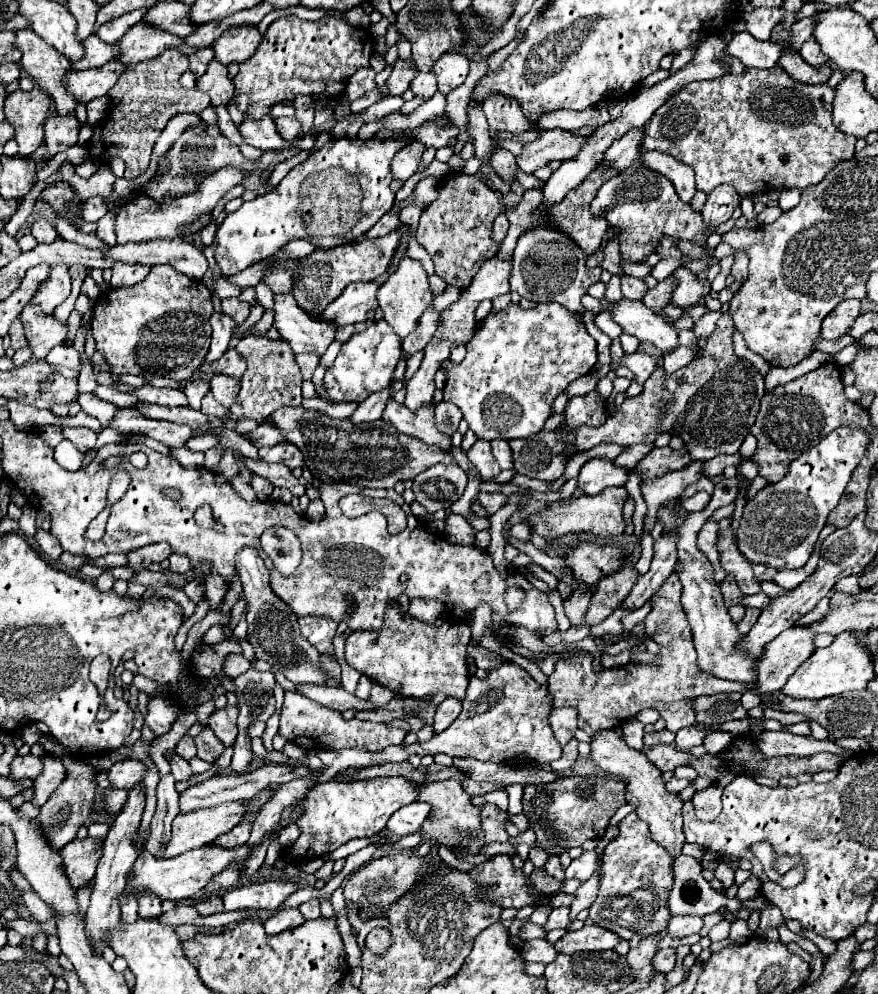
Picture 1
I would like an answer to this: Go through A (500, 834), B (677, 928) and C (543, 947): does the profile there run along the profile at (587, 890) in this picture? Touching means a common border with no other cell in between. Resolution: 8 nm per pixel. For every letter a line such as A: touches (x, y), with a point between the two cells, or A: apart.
A: apart
B: apart
C: apart

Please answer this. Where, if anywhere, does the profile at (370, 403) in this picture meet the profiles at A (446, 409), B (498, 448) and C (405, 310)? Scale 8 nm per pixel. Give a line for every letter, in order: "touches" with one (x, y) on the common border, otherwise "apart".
A: apart
B: apart
C: apart

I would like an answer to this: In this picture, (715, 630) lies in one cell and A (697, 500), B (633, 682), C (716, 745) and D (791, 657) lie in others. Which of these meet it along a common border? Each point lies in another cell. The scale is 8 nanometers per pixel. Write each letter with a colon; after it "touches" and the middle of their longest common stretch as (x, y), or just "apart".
A: touches (703, 509)
B: touches (694, 645)
C: apart
D: touches (757, 682)

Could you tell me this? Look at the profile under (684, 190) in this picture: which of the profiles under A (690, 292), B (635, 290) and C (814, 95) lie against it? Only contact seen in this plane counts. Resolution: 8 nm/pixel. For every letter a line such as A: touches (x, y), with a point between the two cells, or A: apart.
A: apart
B: apart
C: touches (679, 161)

